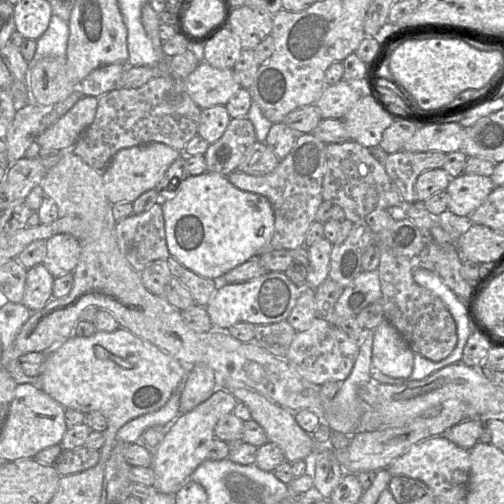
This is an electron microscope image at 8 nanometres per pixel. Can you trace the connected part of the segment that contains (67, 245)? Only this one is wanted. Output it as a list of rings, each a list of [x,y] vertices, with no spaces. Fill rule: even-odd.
[[[61,233],[46,240],[46,256],[42,264],[56,279],[72,273],[81,254],[81,245],[77,238]]]

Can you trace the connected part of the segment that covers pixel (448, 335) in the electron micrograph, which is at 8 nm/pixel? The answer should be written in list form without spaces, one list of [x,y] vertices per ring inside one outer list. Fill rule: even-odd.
[[[387,246],[379,247],[379,251],[377,271],[385,319],[398,330],[415,354],[433,362],[444,360],[453,352],[458,341],[456,323],[447,306],[438,296],[415,282],[415,262],[394,254]]]

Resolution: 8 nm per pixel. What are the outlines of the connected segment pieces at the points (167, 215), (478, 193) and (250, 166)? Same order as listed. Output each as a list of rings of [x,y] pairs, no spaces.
[[[216,172],[188,176],[178,193],[167,199],[162,208],[170,254],[204,278],[217,280],[253,257],[259,257],[274,235],[275,216],[269,200],[237,188],[227,176]]]
[[[462,173],[452,179],[446,188],[449,195],[448,211],[459,217],[467,217],[495,188],[488,176]]]
[[[256,141],[245,151],[237,170],[249,175],[263,176],[272,172],[280,161],[265,142]]]

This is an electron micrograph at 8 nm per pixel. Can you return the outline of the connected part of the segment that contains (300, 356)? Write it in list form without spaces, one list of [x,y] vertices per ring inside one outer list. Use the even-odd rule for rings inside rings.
[[[317,317],[305,331],[296,333],[286,361],[307,381],[323,385],[326,382],[343,382],[349,375],[357,359],[360,346],[344,331],[326,318]]]

